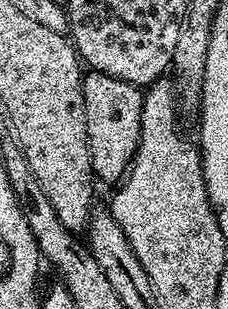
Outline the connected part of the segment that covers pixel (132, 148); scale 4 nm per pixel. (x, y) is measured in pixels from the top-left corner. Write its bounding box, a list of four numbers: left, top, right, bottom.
[82,71,143,186]

